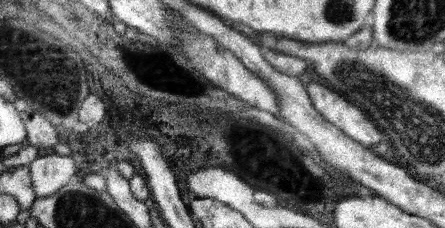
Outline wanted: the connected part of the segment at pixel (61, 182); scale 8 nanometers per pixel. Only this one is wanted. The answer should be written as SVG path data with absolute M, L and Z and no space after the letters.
M51 156L36 158L29 165L32 190L36 196L52 196L75 177L76 165L71 157Z

